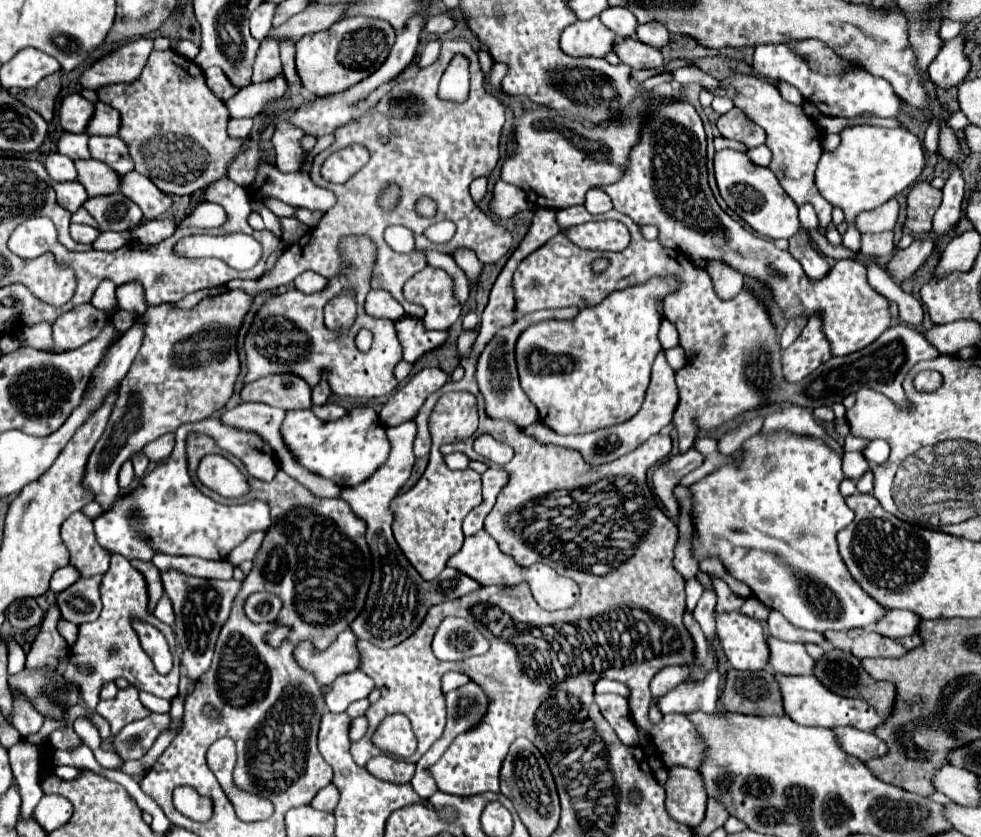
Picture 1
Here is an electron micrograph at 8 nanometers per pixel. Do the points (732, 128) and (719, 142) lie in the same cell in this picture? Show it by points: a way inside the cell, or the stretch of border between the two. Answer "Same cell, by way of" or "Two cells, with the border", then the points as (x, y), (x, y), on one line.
Two cells, with the border (721, 136), (726, 137), (726, 139), (741, 141), (742, 143), (744, 143), (744, 145), (747, 145), (747, 150)

